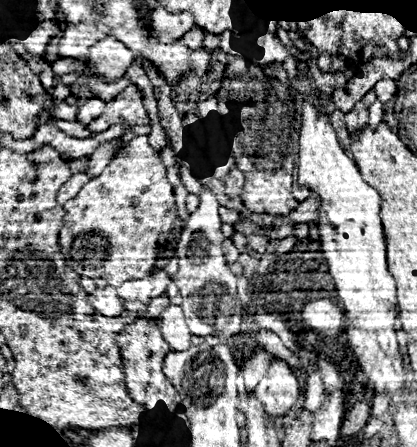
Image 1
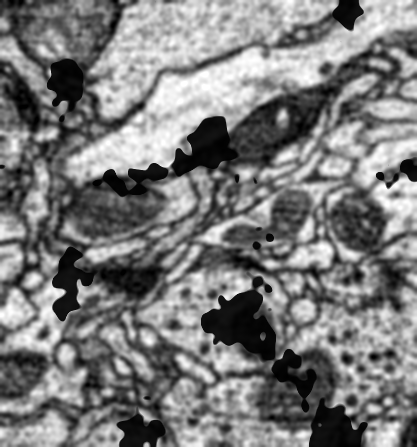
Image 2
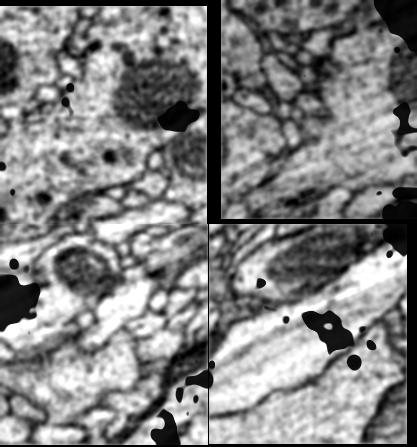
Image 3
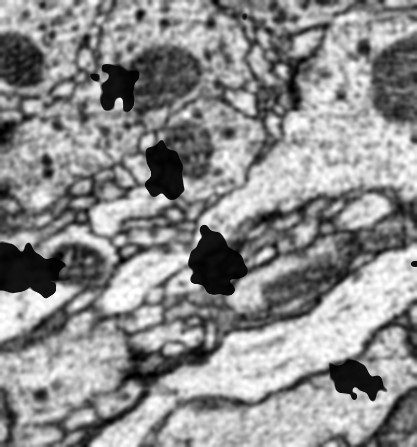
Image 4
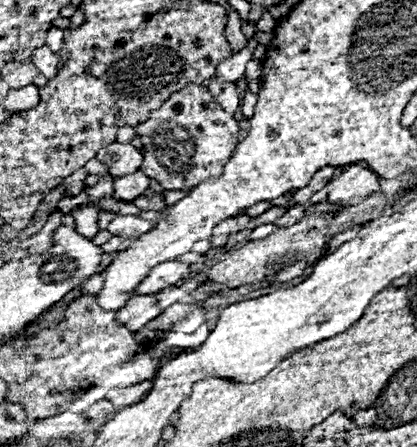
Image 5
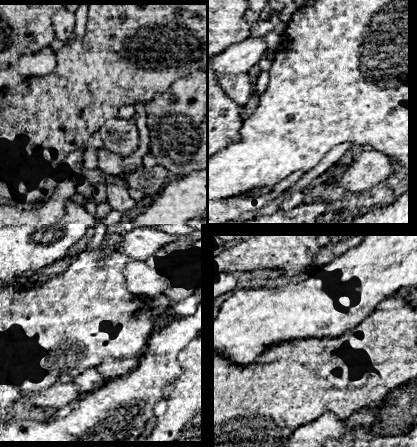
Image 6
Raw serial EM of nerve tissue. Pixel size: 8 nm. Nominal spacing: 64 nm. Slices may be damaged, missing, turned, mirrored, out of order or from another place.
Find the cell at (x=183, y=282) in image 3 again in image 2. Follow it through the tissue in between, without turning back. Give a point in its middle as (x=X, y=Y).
(x=243, y=203)

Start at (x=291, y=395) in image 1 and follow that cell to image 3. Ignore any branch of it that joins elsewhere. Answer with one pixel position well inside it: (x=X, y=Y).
(x=164, y=344)

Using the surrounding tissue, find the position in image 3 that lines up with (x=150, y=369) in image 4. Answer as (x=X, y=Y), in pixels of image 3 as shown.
(x=169, y=370)

